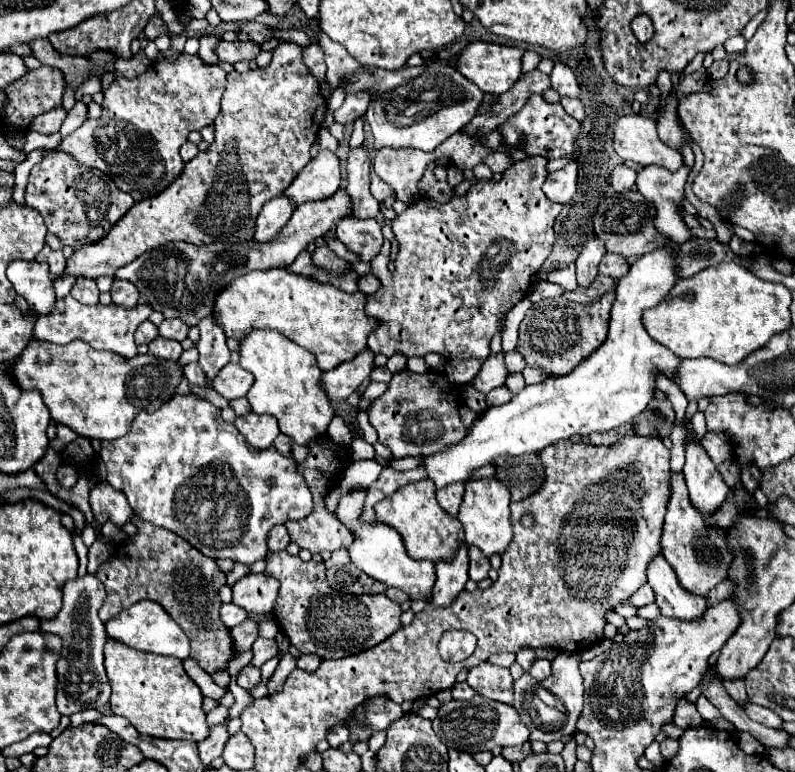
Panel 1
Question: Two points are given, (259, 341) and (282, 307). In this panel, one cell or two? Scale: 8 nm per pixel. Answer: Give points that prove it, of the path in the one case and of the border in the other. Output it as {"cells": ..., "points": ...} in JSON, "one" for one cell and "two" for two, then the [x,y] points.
{"cells":"two","points":[[241,340],[256,330],[273,330],[278,331],[278,334],[284,335],[287,339],[290,339],[290,342],[295,342],[303,348]]}

